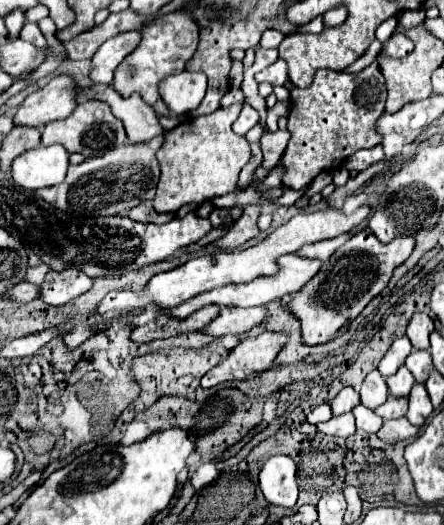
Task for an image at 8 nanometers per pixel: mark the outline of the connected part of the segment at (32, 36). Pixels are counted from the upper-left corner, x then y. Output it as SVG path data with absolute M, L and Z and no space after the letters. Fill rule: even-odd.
M26 23L26 25L22 27L22 31L20 31L20 39L24 39L24 41L32 41L32 43L36 43L38 49L42 49L46 37L42 35L38 23Z

